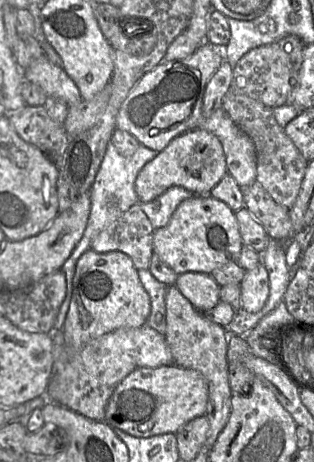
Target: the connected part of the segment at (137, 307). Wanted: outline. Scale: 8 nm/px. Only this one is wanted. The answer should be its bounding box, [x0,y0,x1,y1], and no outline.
[63,249,150,349]

